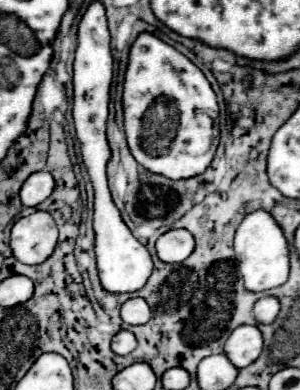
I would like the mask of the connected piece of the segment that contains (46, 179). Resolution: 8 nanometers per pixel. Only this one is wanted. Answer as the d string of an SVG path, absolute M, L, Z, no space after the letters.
M41 170L37 174L31 174L23 188L21 188L21 202L23 206L37 206L41 204L43 200L47 200L53 192L53 186L55 186L55 180L49 172Z

